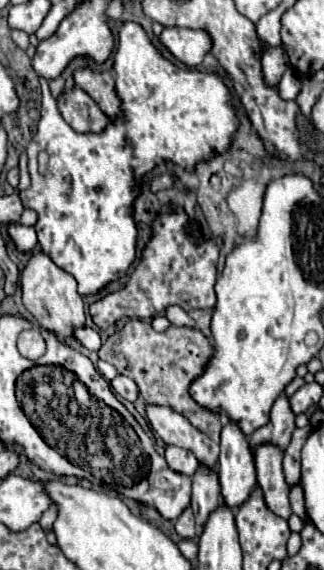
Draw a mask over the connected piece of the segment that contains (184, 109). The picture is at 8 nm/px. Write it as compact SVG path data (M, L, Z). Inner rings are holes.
M127 21L119 27L113 71L115 71L115 91L121 101L121 111L115 117L109 117L109 123L101 133L73 131L57 111L57 101L49 91L49 83L41 79L41 91L43 91L41 119L37 123L37 133L27 145L31 187L19 193L23 205L39 213L35 231L41 249L49 253L51 259L61 269L65 269L77 279L79 295L97 295L109 283L125 277L127 269L135 261L137 227L133 221L133 203L135 203L135 187L139 185L135 171L151 173L153 167L157 167L157 163L171 161L173 165L183 167L187 173L193 173L197 163L203 163L205 159L213 159L213 155L221 155L229 151L237 127L241 125L225 81L217 73L189 69L165 59L139 23ZM41 151L49 153L49 163L45 173L39 173L39 163L37 163Z

